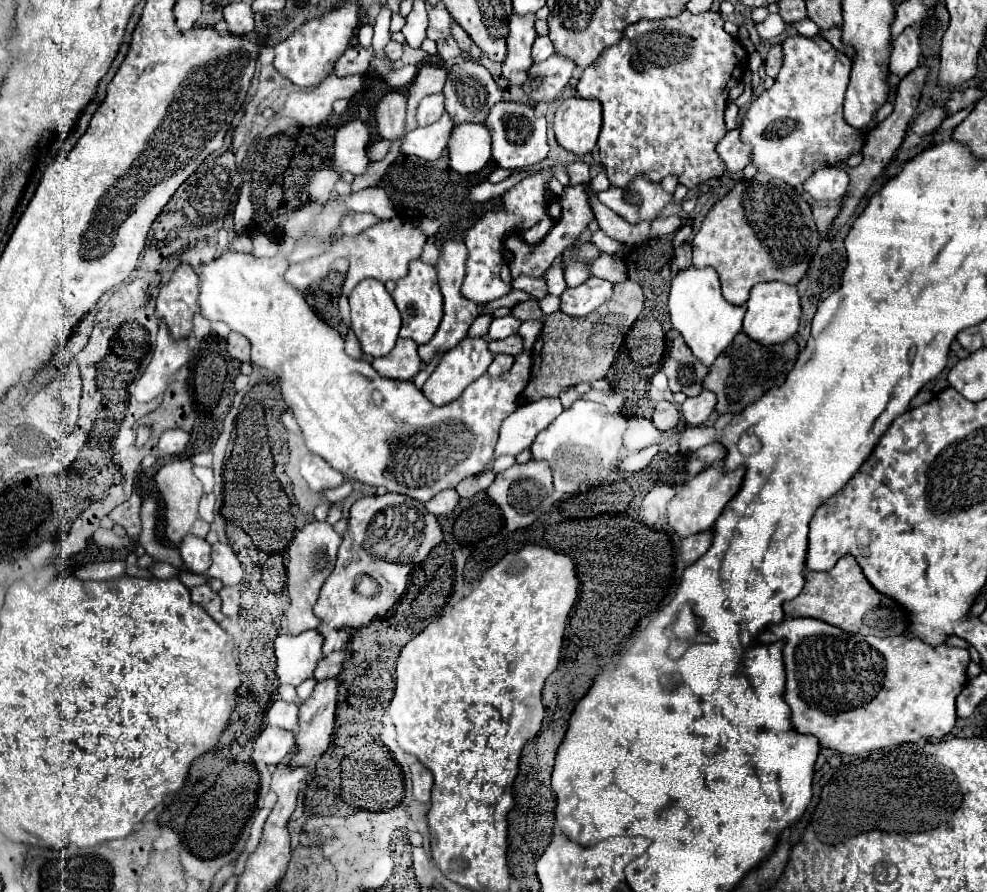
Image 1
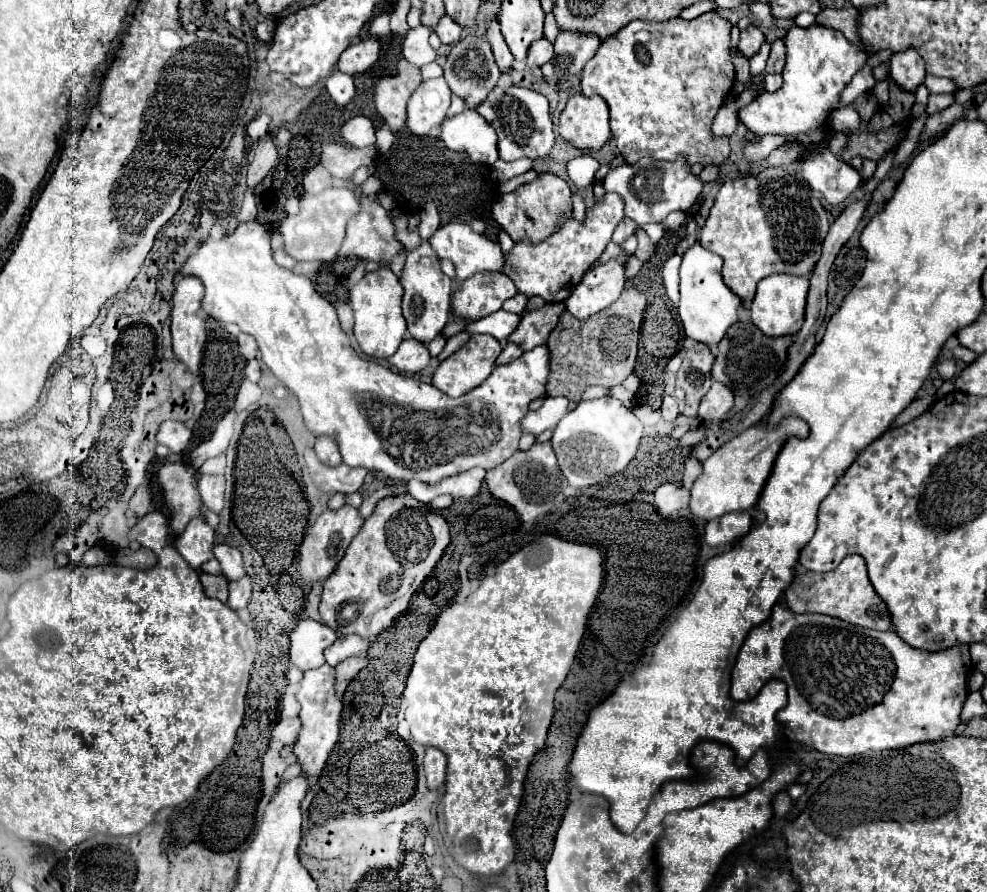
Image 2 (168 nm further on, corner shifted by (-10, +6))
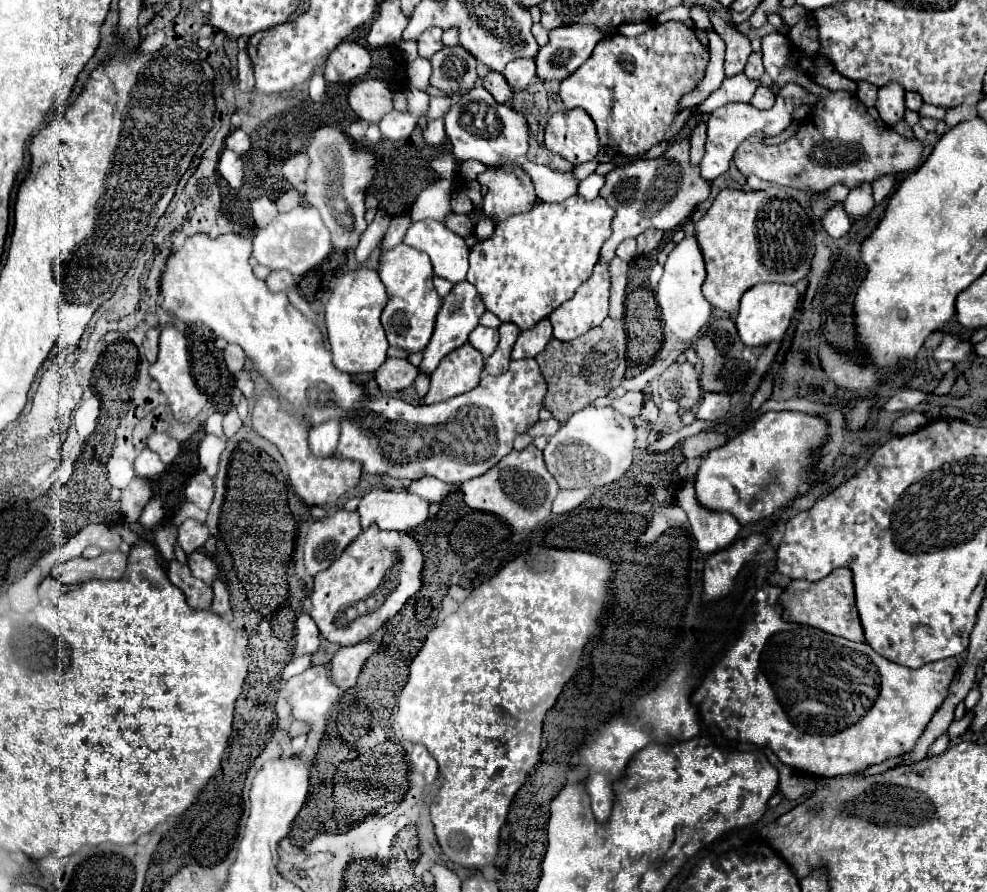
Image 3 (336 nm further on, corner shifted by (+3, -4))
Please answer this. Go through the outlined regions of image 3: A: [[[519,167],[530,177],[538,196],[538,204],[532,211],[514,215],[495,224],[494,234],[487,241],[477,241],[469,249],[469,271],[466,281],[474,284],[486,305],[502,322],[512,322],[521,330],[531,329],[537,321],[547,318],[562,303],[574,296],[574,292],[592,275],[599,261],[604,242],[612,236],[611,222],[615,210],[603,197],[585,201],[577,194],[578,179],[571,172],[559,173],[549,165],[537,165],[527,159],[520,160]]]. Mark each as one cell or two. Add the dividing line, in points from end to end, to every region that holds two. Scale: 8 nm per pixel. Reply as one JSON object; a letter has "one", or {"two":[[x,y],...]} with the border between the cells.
{"A":{"two":[[576,194],[567,196],[560,201],[539,202]]}}

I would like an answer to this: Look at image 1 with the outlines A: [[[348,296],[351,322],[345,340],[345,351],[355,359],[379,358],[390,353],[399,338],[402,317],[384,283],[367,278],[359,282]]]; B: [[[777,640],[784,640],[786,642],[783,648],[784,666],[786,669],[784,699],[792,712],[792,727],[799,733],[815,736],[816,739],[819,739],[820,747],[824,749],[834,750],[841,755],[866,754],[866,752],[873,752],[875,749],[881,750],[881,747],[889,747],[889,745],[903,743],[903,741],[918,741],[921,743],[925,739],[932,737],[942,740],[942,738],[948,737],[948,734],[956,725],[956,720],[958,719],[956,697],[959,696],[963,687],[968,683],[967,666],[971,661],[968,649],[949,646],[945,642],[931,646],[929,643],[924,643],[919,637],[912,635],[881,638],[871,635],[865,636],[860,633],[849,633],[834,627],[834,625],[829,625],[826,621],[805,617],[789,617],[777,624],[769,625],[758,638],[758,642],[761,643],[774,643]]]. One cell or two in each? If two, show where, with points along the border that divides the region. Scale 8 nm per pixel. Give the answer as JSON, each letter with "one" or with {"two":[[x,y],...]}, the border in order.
{"A":{"two":[[350,328],[359,341],[359,348],[365,356]]},"B":"one"}

